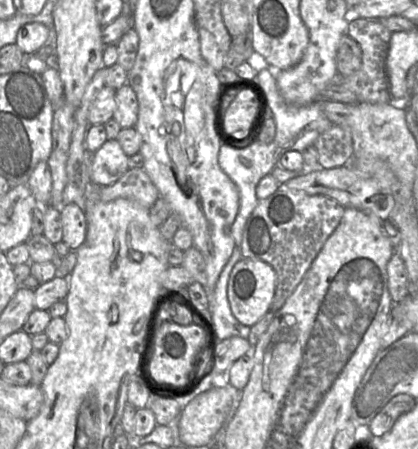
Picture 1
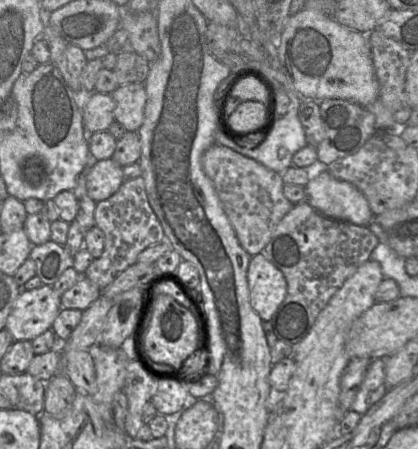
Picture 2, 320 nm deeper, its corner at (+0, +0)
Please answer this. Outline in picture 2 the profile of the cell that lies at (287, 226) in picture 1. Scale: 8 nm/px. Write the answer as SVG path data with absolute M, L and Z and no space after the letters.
M306 201L294 204L290 212L274 229L262 252L269 261L281 270L287 281L286 297L270 321L279 341L294 345L303 340L333 295L362 264L371 259L371 254L377 244L378 239L368 226L359 226L324 216Z

